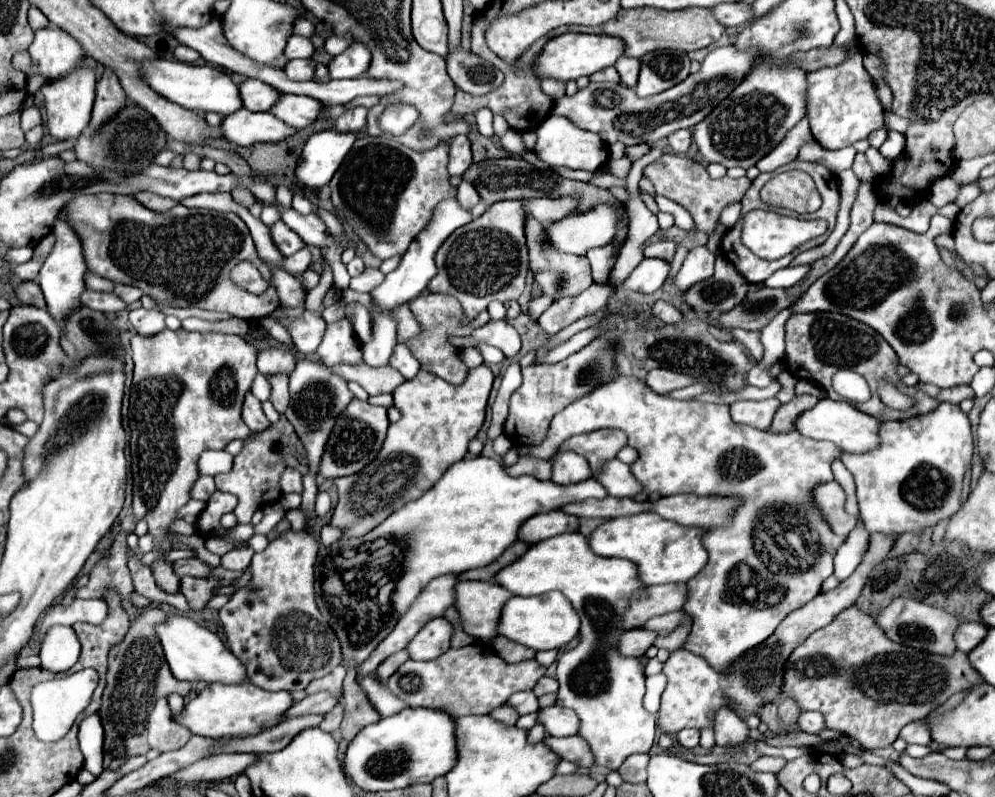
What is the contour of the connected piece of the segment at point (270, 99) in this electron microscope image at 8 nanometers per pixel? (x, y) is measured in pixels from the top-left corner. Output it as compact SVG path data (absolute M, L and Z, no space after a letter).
M246 79L238 85L238 89L242 105L254 113L268 111L274 105L274 101L278 101L278 91L270 89L270 85L262 85L262 81Z

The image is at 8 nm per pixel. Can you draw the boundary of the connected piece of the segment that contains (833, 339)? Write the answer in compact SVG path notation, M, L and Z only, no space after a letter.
M818 311L818 313L798 313L792 315L786 321L786 355L784 355L784 363L788 367L788 371L796 377L796 379L808 379L808 381L816 381L830 399L840 397L834 389L832 389L832 375L840 369L850 369L860 373L870 389L872 389L872 399L866 403L858 405L858 411L878 417L880 421L896 421L896 419L908 419L908 417L916 417L920 413L930 413L932 409L938 407L938 401L932 397L926 397L924 393L914 393L914 407L898 411L898 409L890 409L888 405L884 405L880 401L878 395L878 381L888 381L898 385L900 377L896 375L896 367L898 367L898 357L894 353L894 349L868 325L854 321L850 317L844 317L840 313L828 313L828 311Z

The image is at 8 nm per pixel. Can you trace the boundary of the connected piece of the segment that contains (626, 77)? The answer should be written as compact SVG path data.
M620 57L614 67L620 73L620 79L622 79L622 83L626 87L634 87L636 85L636 79L638 79L638 59Z

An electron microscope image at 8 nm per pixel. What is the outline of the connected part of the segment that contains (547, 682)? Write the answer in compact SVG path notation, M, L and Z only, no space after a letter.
M542 677L532 691L534 691L536 697L548 695L548 693L556 693L558 691L558 681L556 679L550 679L550 677Z

